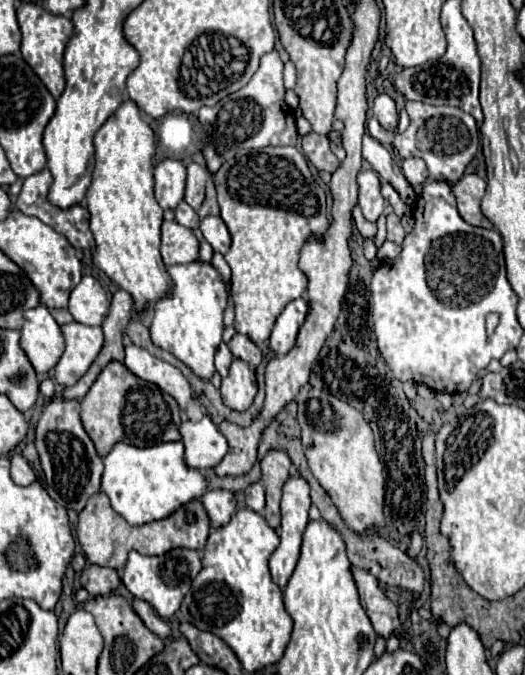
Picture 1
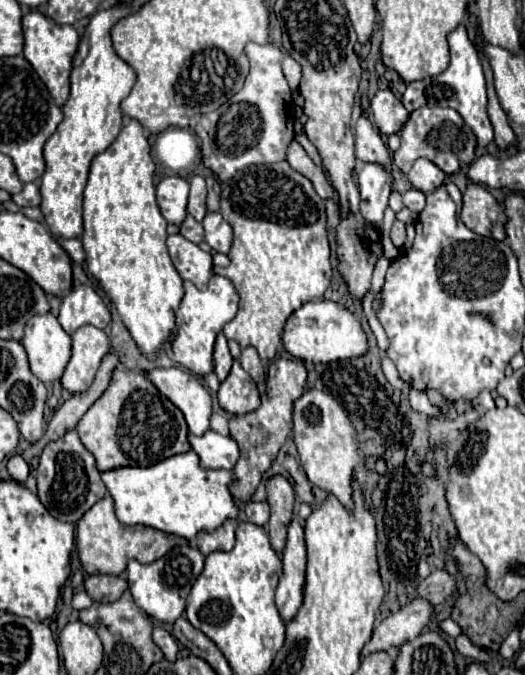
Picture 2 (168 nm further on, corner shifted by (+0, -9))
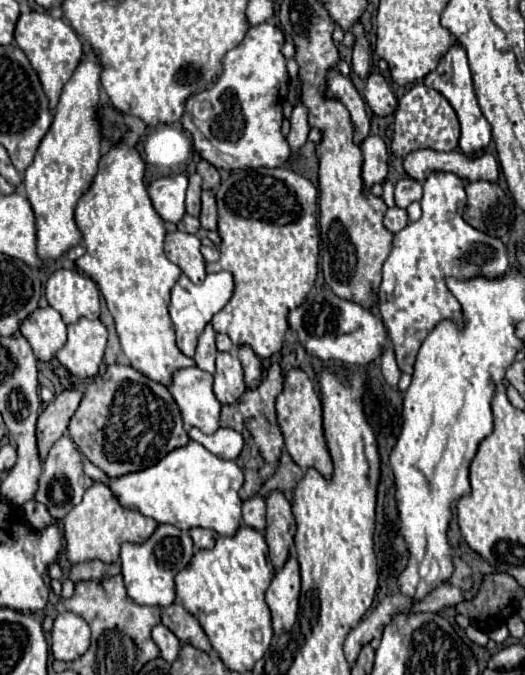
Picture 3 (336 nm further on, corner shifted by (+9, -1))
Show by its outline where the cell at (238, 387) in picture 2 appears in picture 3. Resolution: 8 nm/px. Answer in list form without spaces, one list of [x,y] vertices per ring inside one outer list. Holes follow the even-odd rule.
[[[219,353],[217,355],[217,371],[213,381],[213,393],[221,405],[235,403],[245,393],[243,369],[239,359],[233,353]]]

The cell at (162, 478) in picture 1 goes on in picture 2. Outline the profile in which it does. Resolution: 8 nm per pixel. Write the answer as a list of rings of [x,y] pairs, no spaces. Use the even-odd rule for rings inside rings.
[[[196,451],[172,455],[170,459],[164,459],[150,467],[120,467],[102,473],[102,481],[108,489],[108,493],[114,497],[116,503],[116,517],[124,525],[146,525],[160,529],[164,533],[174,533],[178,537],[184,537],[188,541],[194,541],[200,531],[214,531],[224,521],[238,517],[238,505],[234,503],[234,495],[230,487],[236,483],[232,471],[218,471],[218,469],[204,469],[200,467],[200,459]]]

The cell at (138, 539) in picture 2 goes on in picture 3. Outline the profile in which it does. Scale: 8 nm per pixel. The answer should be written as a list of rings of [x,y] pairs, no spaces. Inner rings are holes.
[[[93,483],[83,495],[83,501],[73,507],[73,511],[69,511],[69,515],[63,519],[67,559],[71,563],[83,563],[91,559],[115,563],[119,559],[119,547],[123,543],[143,543],[155,533],[157,527],[159,523],[155,519],[149,519],[133,509],[123,509],[107,485]]]

